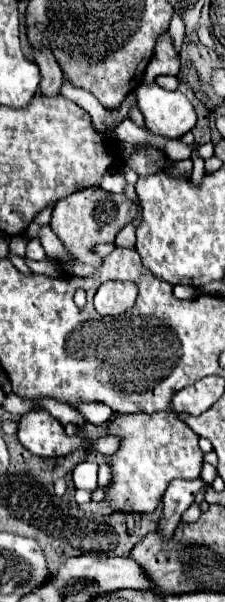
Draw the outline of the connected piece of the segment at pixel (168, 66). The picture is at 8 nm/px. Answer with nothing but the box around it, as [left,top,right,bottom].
[142,36,180,84]

